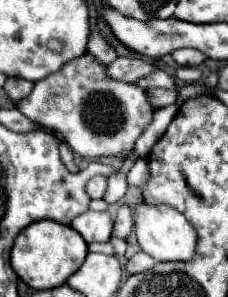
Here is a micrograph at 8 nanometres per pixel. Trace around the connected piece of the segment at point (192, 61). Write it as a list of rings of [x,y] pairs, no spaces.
[[[179,48],[179,50],[171,52],[171,56],[175,58],[175,62],[179,66],[199,66],[207,60],[205,54],[201,54],[199,50],[193,50],[193,48]]]

